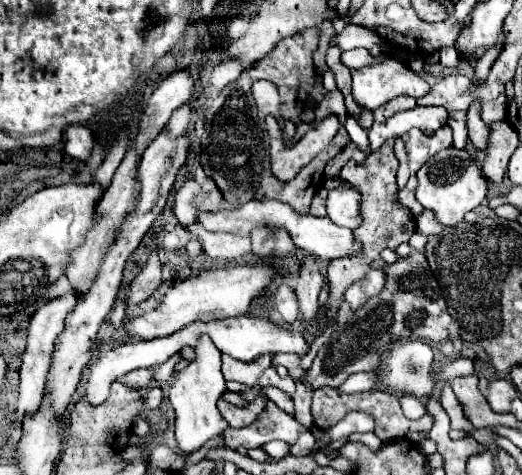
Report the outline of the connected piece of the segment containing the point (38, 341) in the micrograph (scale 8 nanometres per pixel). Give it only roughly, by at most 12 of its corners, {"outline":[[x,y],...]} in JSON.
{"outline":[[70,290],[32,314],[20,366],[16,430],[38,412],[54,342],[74,310]]}

